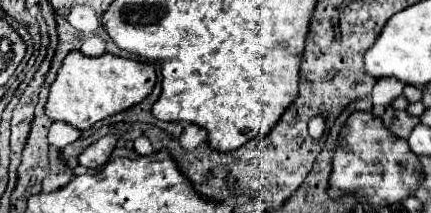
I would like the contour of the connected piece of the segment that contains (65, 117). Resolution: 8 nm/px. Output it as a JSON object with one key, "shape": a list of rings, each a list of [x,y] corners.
{"shape":[[[71,51],[51,85],[45,111],[53,121],[65,121],[77,129],[91,129],[97,121],[141,103],[153,91],[155,81],[157,75],[151,63],[115,57],[109,53],[101,57],[85,57],[81,51]]]}

